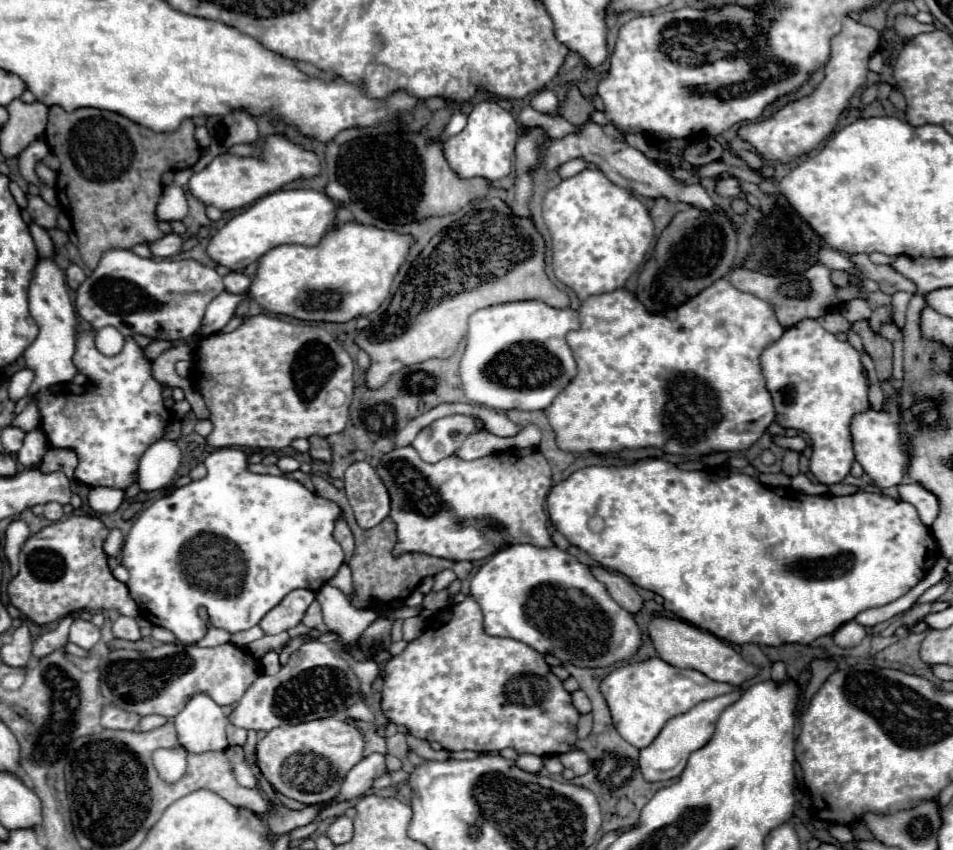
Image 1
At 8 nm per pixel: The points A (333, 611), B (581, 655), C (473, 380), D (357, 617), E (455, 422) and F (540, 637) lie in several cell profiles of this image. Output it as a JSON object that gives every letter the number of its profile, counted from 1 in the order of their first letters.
{"A":1,"B":2,"C":3,"D":1,"E":4,"F":2}

